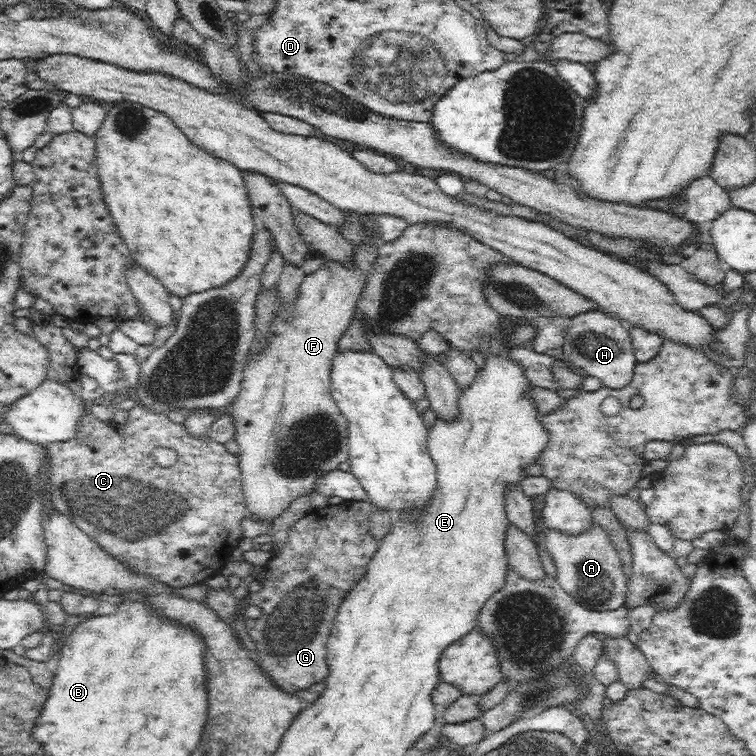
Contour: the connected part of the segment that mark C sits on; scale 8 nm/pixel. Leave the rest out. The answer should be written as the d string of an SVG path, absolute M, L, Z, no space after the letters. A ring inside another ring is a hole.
M136 404L135 407L128 410L126 422L113 423L103 422L98 418L90 415L89 411L81 416L77 424L77 433L66 442L50 443L47 448L47 458L50 460L50 480L52 494L52 509L70 517L70 520L85 532L92 540L95 540L106 552L109 552L114 559L126 565L132 573L148 575L160 580L160 583L168 585L172 589L183 588L197 583L202 584L203 580L209 579L213 575L220 574L221 569L225 566L230 552L238 547L242 540L242 520L244 518L254 519L254 514L246 507L244 502L244 491L242 490L241 472L238 464L238 457L230 453L222 443L212 440L208 434L192 437L184 423L176 423L168 418L166 413L154 412L142 404ZM157 446L164 448L173 448L177 452L177 461L171 467L162 467L154 461L152 451Z

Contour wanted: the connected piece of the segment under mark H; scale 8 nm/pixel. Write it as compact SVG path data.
M596 309L573 316L570 320L570 326L561 328L561 330L565 333L563 338L565 362L574 366L584 375L599 378L606 387L618 389L630 384L637 362L634 355L634 347L632 347L632 339L625 322L616 316L611 316L604 311Z

